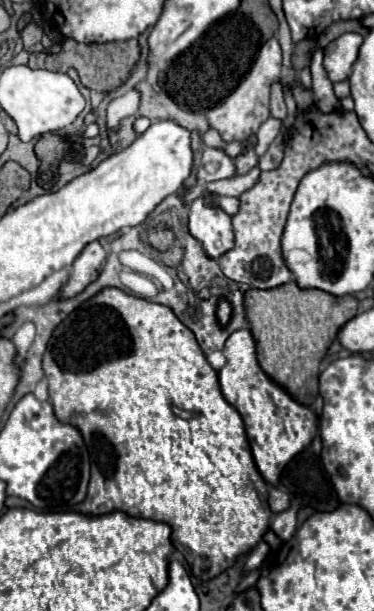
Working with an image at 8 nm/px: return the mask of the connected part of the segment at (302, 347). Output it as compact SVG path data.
M286 282L278 288L244 292L246 320L256 340L258 362L262 370L284 386L298 402L310 406L318 394L318 366L328 346L336 340L338 328L356 316L358 300L352 294L330 296L318 288L298 288Z

